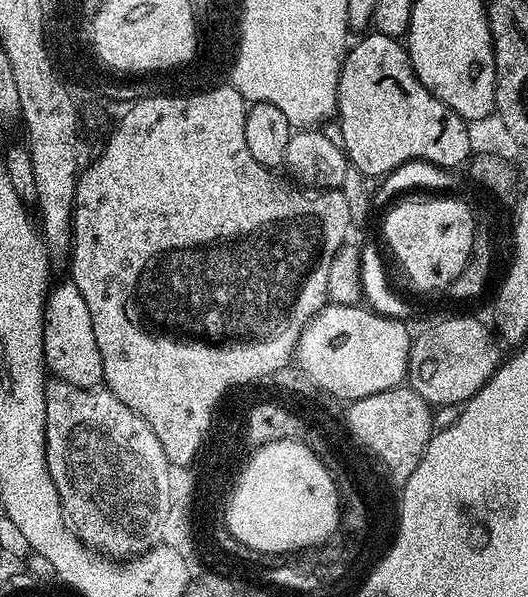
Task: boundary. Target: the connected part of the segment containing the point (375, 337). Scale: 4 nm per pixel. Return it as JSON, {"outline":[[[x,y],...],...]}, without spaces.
{"outline":[[[329,303],[309,321],[300,347],[305,368],[317,377],[318,385],[340,396],[360,396],[397,388],[405,380],[408,371],[410,336],[403,320],[380,316],[371,308],[359,309],[359,304],[338,305]]]}

